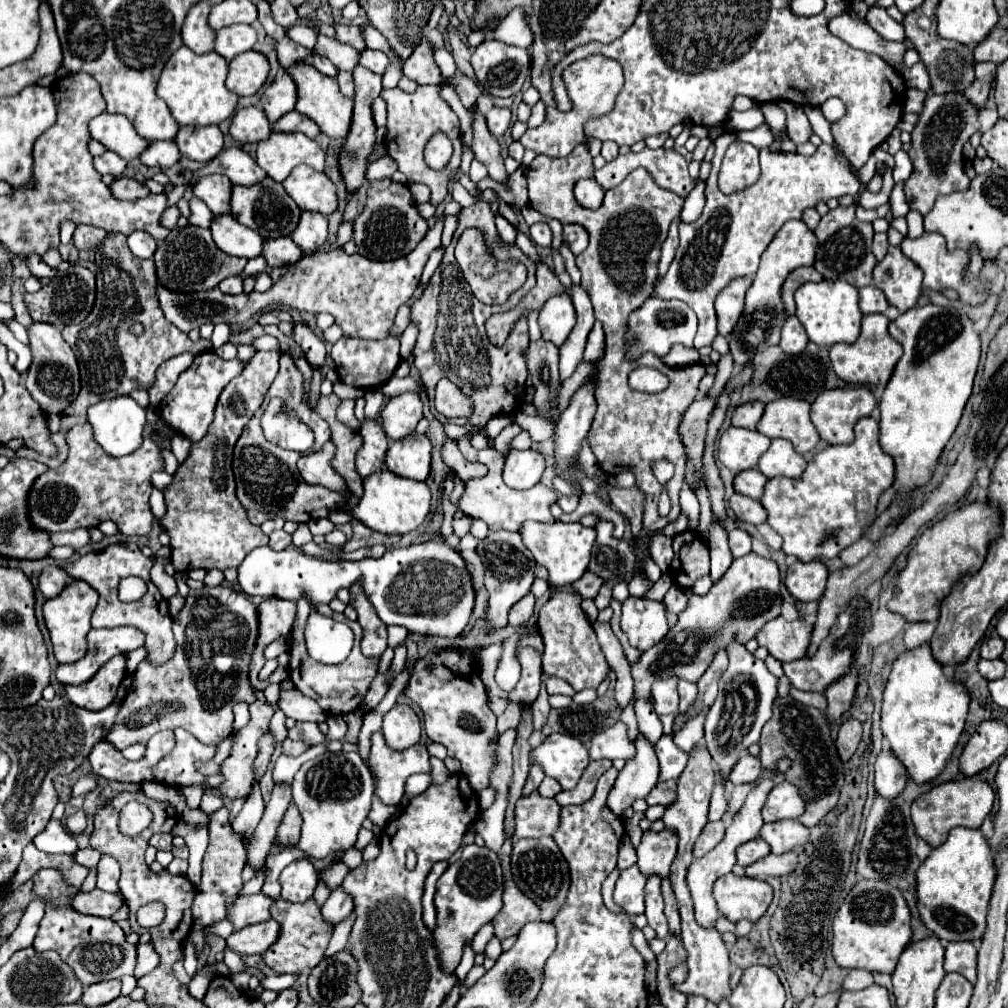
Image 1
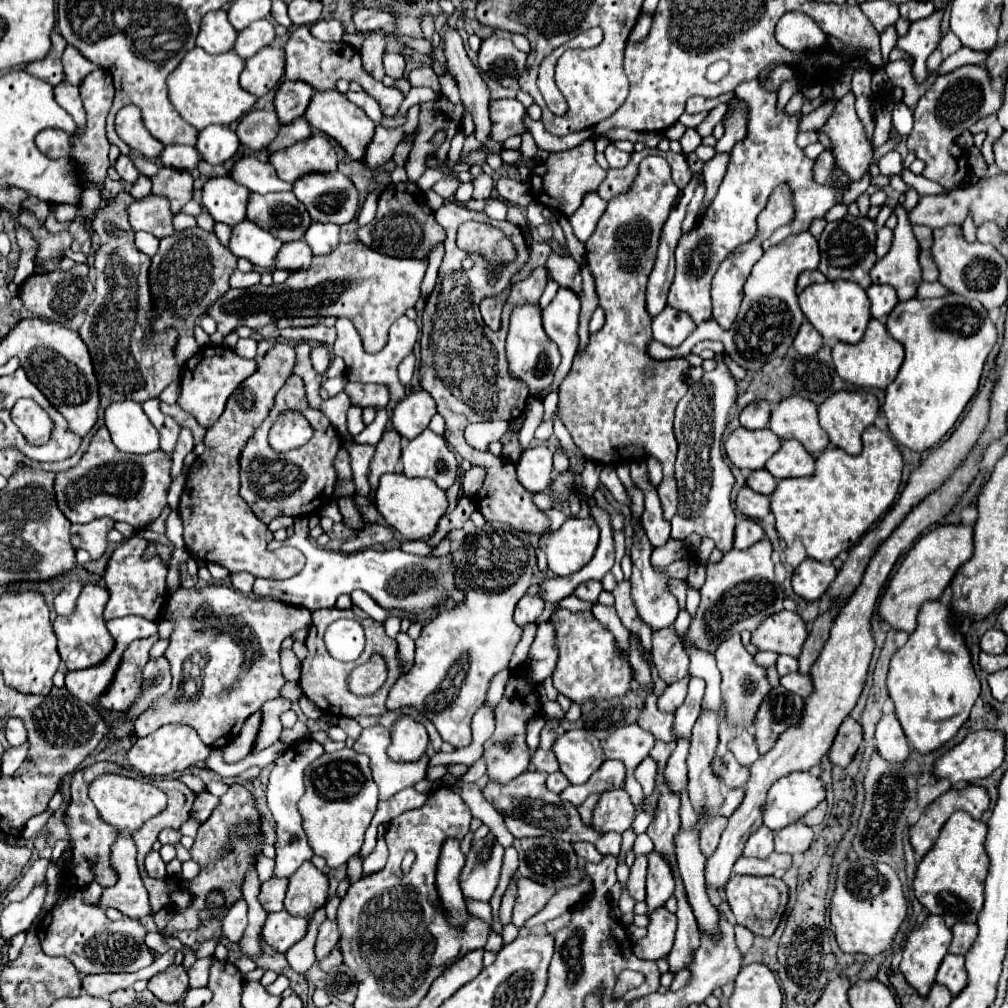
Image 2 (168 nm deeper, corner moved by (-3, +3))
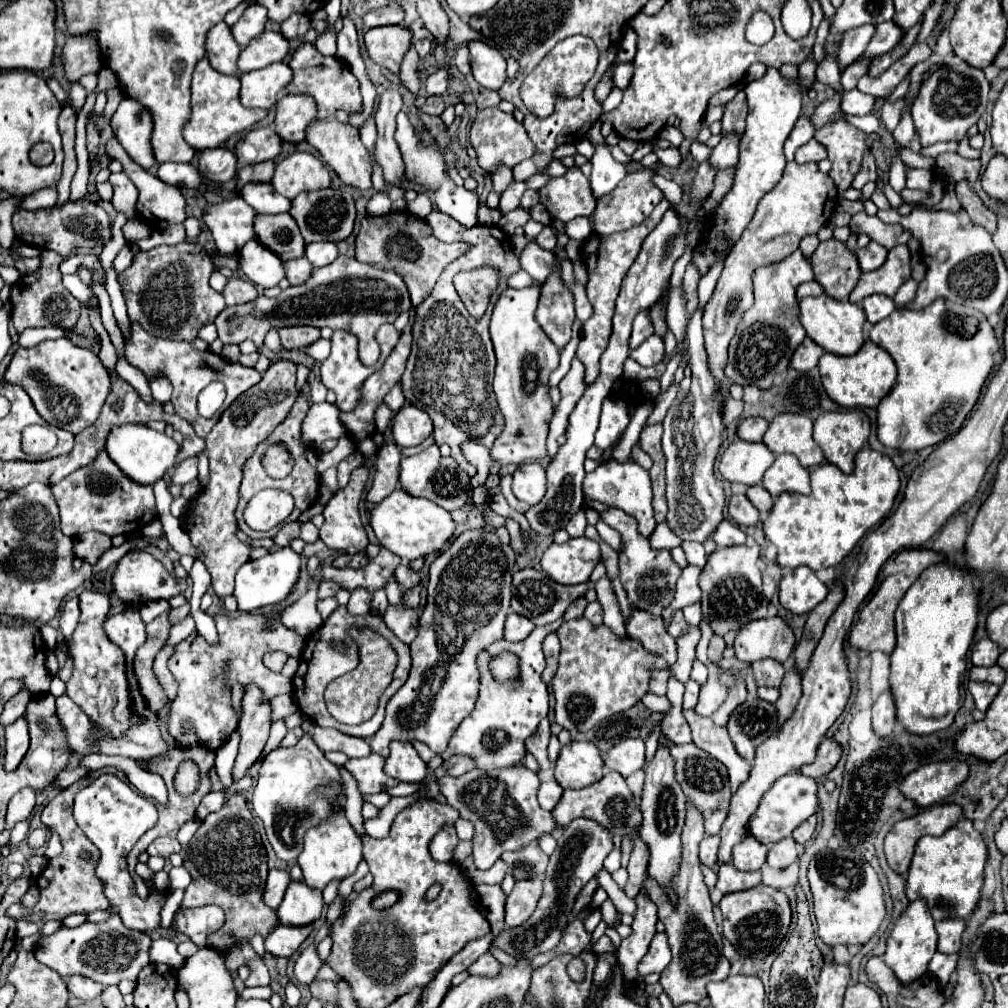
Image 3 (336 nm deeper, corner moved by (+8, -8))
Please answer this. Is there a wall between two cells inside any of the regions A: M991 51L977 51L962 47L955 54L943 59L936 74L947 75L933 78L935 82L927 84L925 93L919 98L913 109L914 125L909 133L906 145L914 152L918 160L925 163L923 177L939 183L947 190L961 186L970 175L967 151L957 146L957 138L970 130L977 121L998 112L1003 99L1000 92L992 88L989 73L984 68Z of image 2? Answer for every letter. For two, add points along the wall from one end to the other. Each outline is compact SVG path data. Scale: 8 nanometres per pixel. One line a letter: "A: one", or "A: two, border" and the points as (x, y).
A: two, border (983, 65), (967, 64), (947, 73)

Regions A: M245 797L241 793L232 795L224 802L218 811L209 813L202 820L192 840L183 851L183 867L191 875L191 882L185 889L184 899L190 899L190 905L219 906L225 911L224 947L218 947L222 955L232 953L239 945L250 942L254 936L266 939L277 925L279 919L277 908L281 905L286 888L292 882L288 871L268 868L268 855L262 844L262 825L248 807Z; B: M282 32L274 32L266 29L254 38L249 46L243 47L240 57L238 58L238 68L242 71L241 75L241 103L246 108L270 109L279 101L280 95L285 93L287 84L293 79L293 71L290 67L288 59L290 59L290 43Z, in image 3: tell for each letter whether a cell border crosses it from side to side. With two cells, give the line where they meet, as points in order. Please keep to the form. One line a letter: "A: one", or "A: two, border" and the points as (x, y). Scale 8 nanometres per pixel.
A: two, border (269, 870), (262, 899), (276, 910)
B: two, border (287, 61), (276, 61), (243, 73)

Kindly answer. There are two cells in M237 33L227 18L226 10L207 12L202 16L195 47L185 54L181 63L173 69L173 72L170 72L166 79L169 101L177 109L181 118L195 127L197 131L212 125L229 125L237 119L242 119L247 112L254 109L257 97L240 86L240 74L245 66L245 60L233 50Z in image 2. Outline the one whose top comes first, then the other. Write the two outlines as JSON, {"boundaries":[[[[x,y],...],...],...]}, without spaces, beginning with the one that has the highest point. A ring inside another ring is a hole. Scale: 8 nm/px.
{"boundaries":[[[[226,10],[210,11],[202,16],[196,45],[209,54],[230,52],[237,33],[227,18]]],[[[195,45],[166,79],[169,101],[181,118],[197,131],[212,125],[229,125],[242,119],[247,112],[254,109],[257,101],[257,97],[240,86],[240,74],[244,66],[245,60],[234,50],[214,55]]]]}

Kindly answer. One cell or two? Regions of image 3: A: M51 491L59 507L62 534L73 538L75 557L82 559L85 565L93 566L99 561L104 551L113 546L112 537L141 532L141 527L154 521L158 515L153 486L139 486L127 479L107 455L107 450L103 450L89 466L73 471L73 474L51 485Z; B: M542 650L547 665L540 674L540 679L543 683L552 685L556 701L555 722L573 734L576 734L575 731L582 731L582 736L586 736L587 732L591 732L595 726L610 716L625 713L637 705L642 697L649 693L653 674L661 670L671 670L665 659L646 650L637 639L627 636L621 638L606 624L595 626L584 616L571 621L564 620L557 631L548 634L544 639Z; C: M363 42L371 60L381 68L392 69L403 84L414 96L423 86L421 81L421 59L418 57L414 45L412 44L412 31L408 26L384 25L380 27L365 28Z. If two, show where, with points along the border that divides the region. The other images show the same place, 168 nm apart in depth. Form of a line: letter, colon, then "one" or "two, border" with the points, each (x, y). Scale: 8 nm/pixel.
A: two, border (73, 538), (90, 530), (102, 532), (111, 538)
B: two, border (554, 632), (559, 639), (560, 652), (557, 669), (551, 678), (551, 682)
C: two, border (413, 45), (403, 55), (399, 64), (398, 75)

